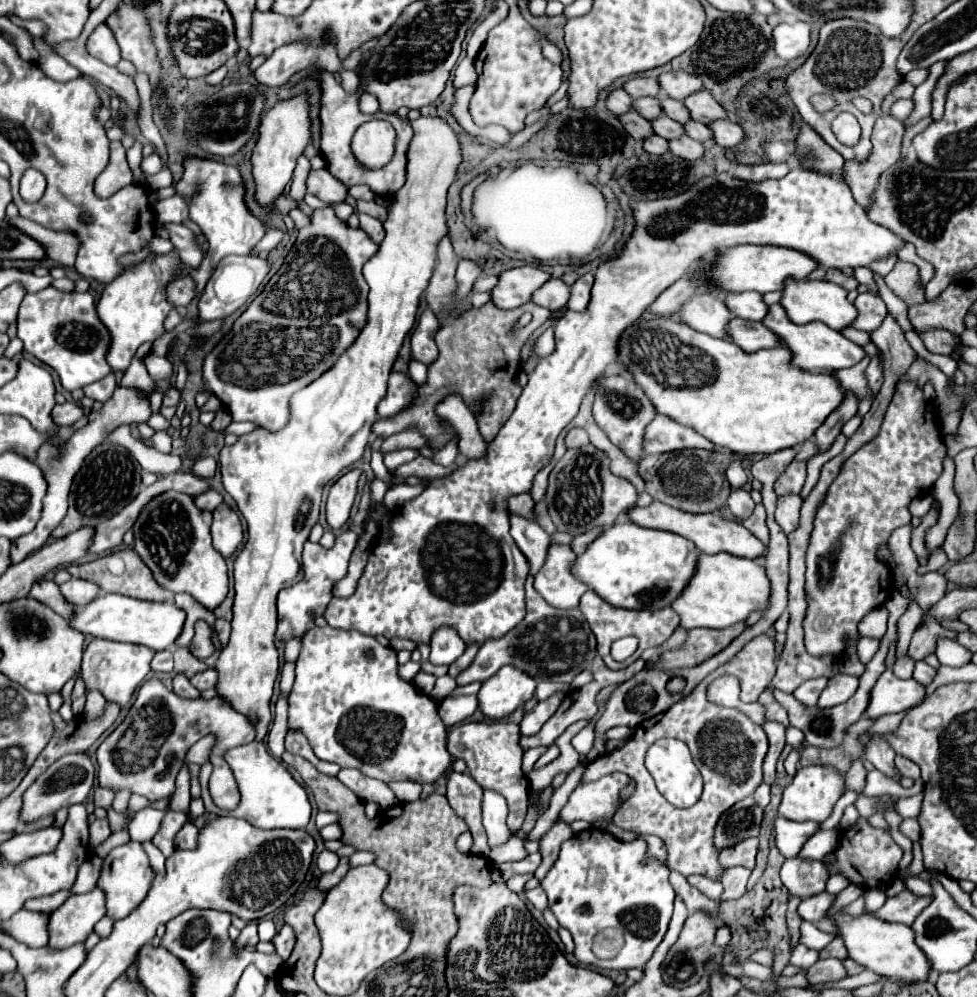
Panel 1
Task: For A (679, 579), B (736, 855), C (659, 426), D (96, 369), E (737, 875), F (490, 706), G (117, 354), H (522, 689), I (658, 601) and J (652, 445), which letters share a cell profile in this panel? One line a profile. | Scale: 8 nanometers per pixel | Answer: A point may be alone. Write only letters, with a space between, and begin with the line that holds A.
A I
B
C J
D
E
F H
G

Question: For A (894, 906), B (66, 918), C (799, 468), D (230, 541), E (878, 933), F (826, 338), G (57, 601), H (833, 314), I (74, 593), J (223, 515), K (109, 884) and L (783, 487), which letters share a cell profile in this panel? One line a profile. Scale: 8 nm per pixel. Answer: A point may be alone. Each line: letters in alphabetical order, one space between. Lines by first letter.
A
B
C L
D J
E
F
G
H
I
K

